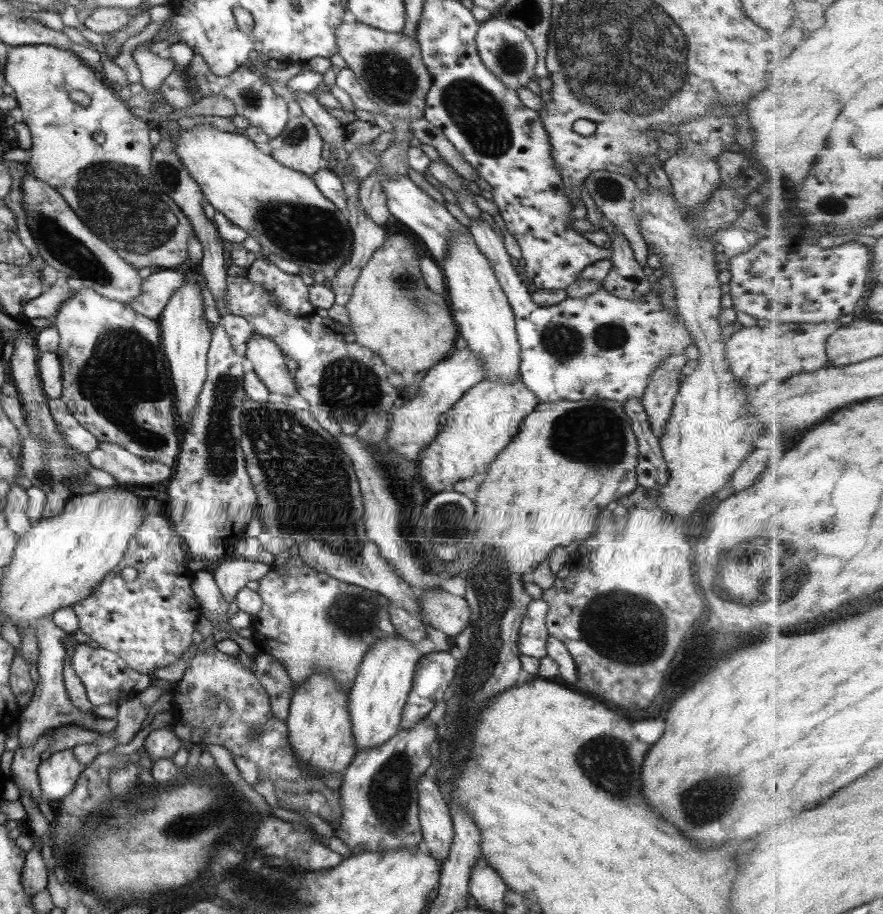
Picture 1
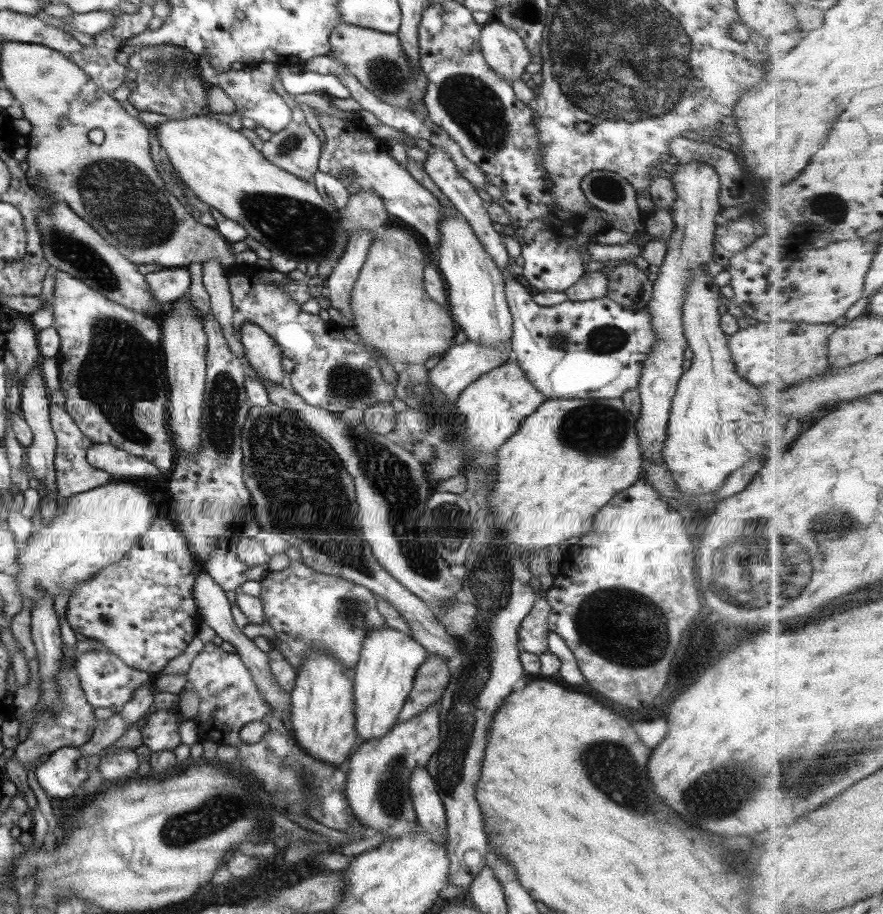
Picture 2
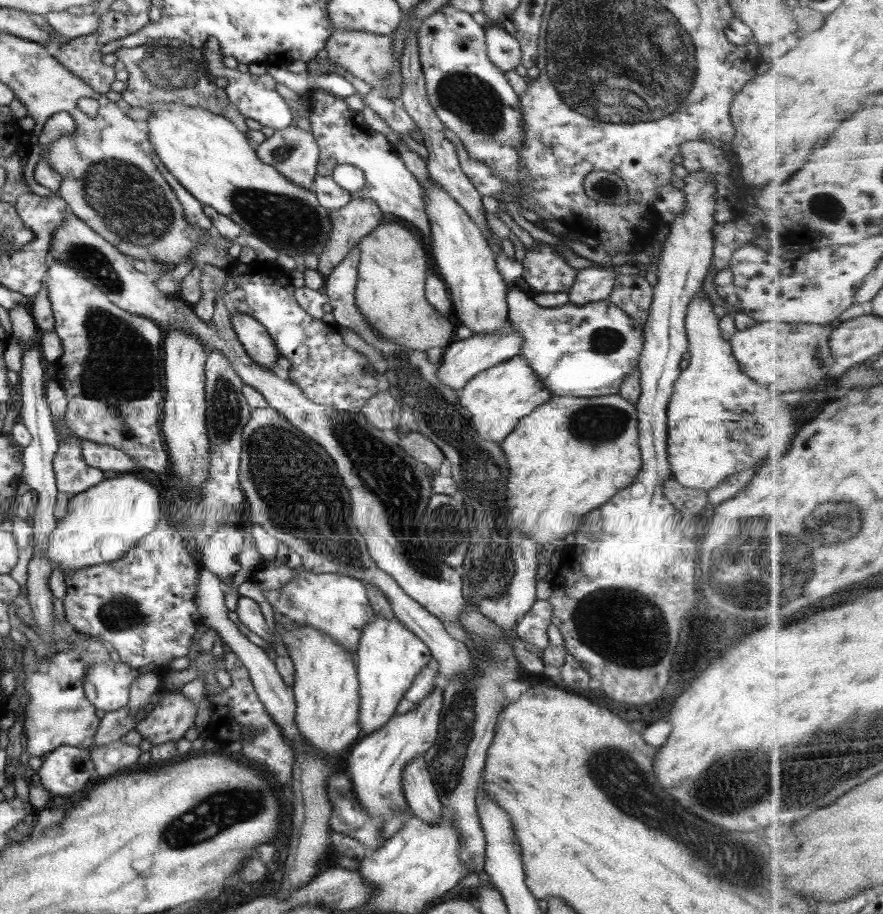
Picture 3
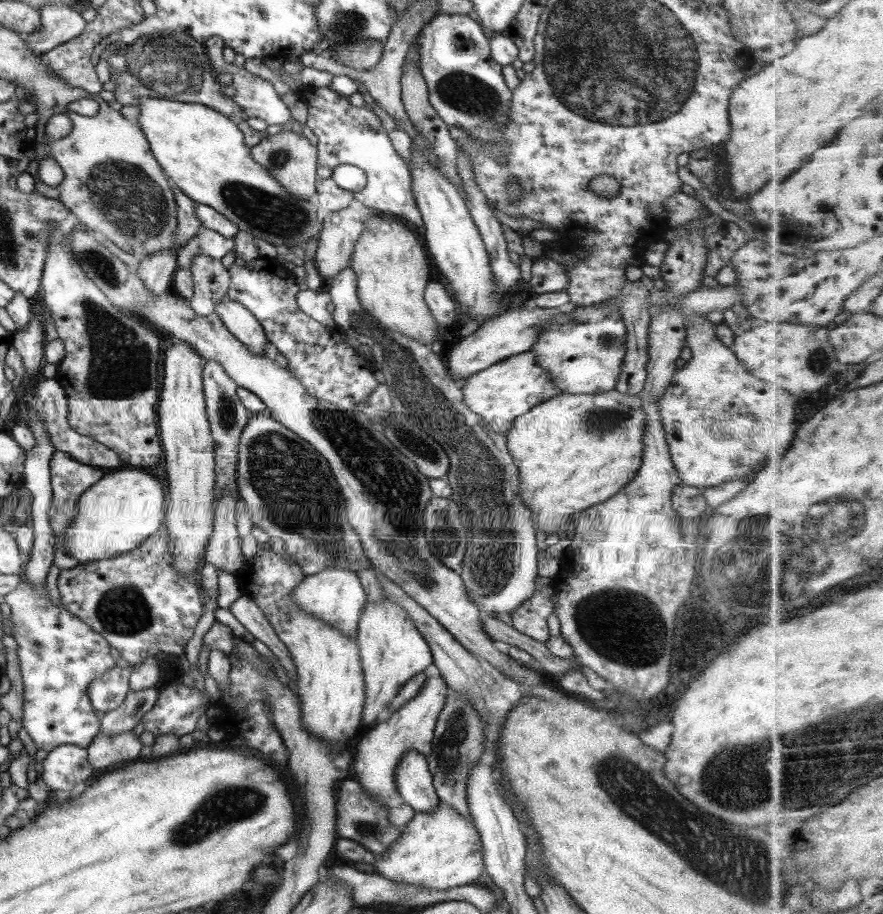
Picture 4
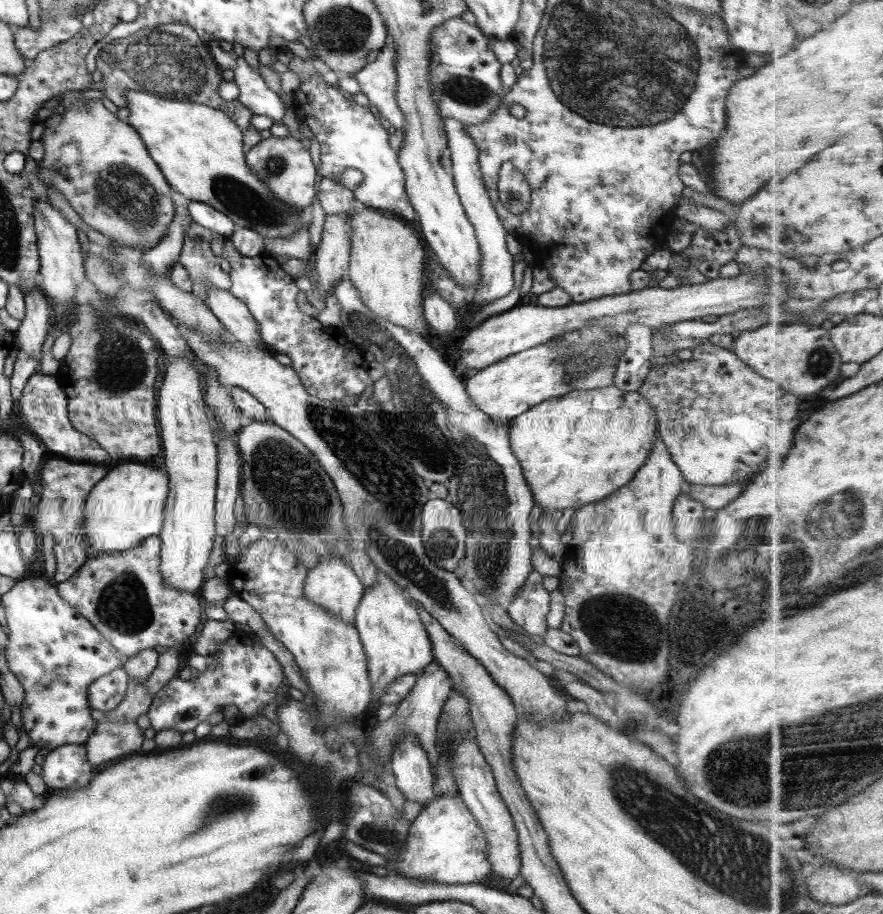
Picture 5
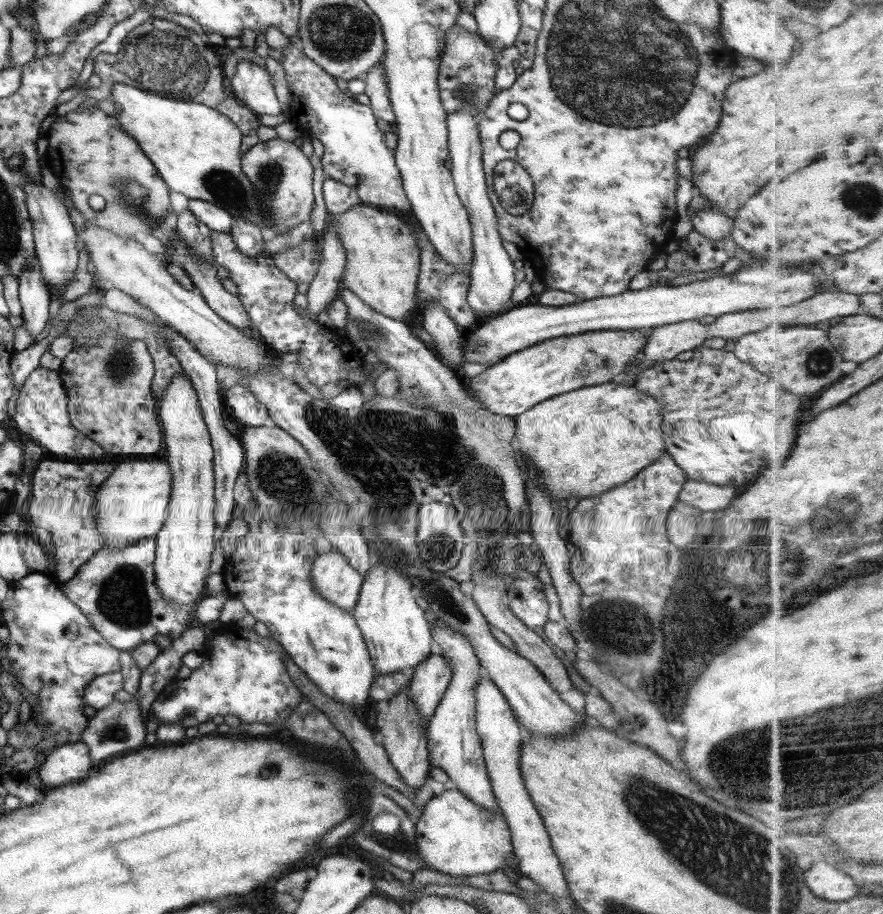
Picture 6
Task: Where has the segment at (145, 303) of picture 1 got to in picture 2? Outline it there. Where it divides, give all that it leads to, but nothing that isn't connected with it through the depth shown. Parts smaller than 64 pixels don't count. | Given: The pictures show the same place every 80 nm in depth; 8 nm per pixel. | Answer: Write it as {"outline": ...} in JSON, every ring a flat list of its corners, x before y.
{"outline":[[187,267,163,268,160,271,151,271,147,279,154,298,157,300,157,305,164,306,187,294,191,274]]}

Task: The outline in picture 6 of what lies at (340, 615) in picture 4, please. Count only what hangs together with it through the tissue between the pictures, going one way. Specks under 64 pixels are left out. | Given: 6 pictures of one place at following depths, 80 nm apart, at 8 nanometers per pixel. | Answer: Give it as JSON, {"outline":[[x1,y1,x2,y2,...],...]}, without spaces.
{"outline":[[332,549,315,559,311,581,322,598,352,613,358,603,363,576,350,566,341,553]]}

